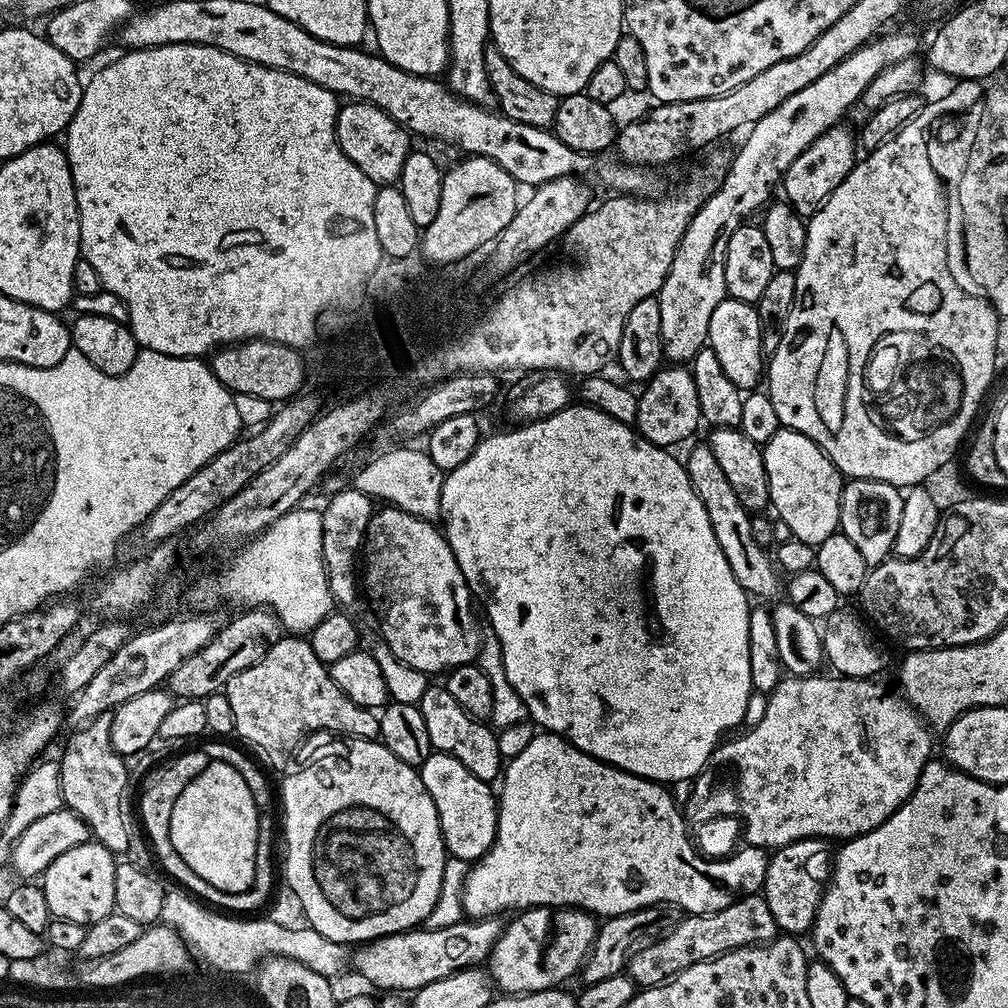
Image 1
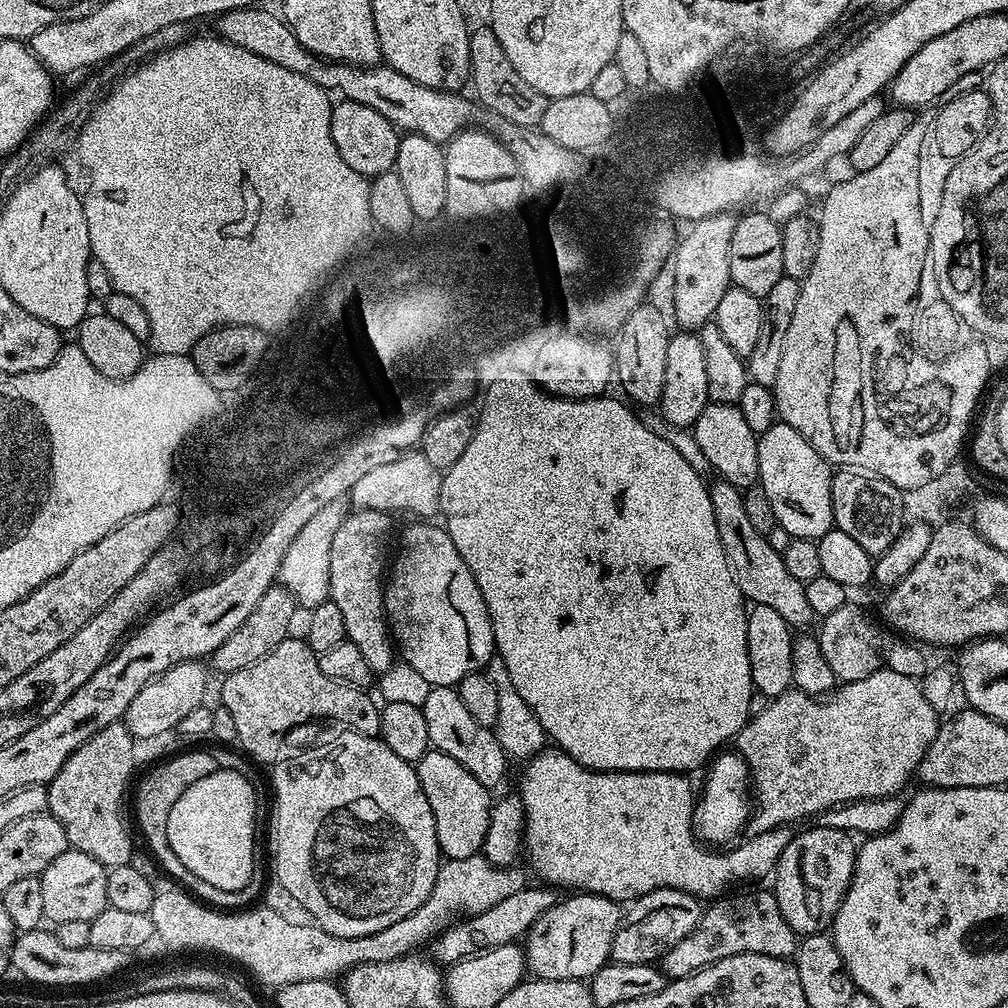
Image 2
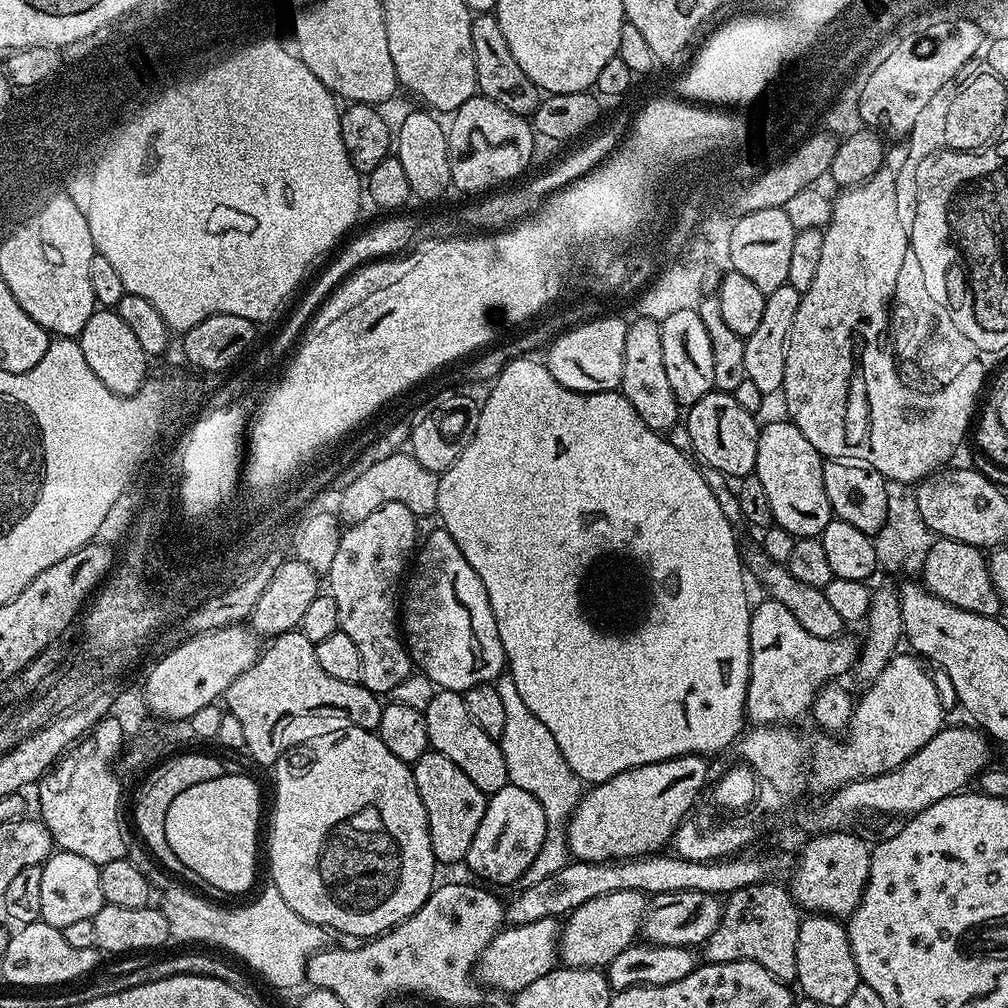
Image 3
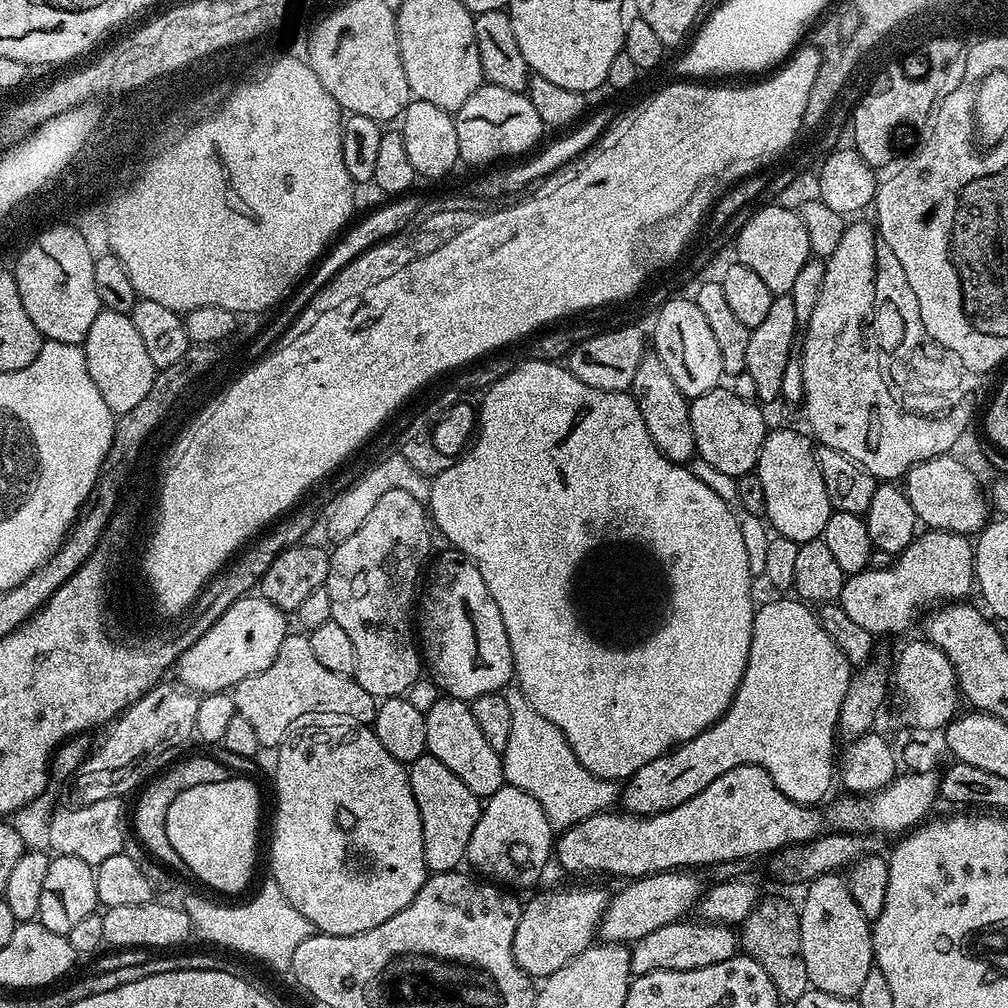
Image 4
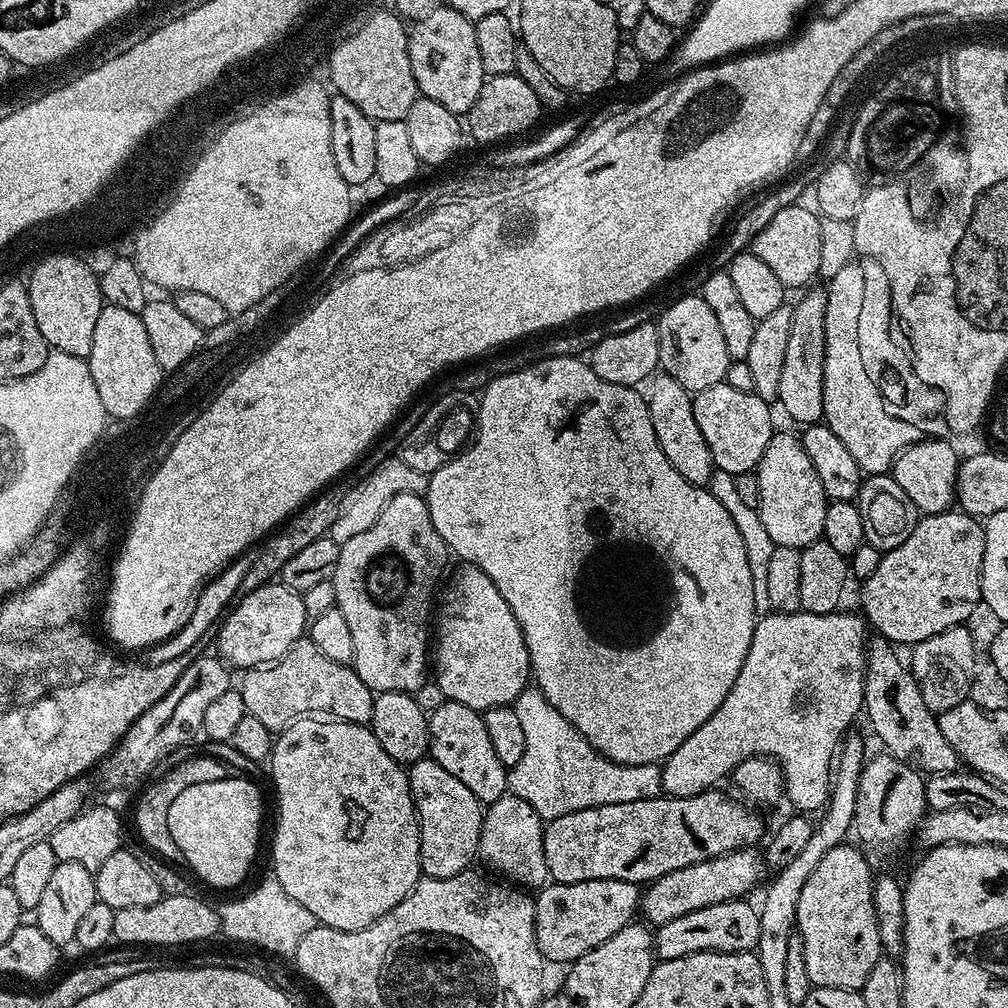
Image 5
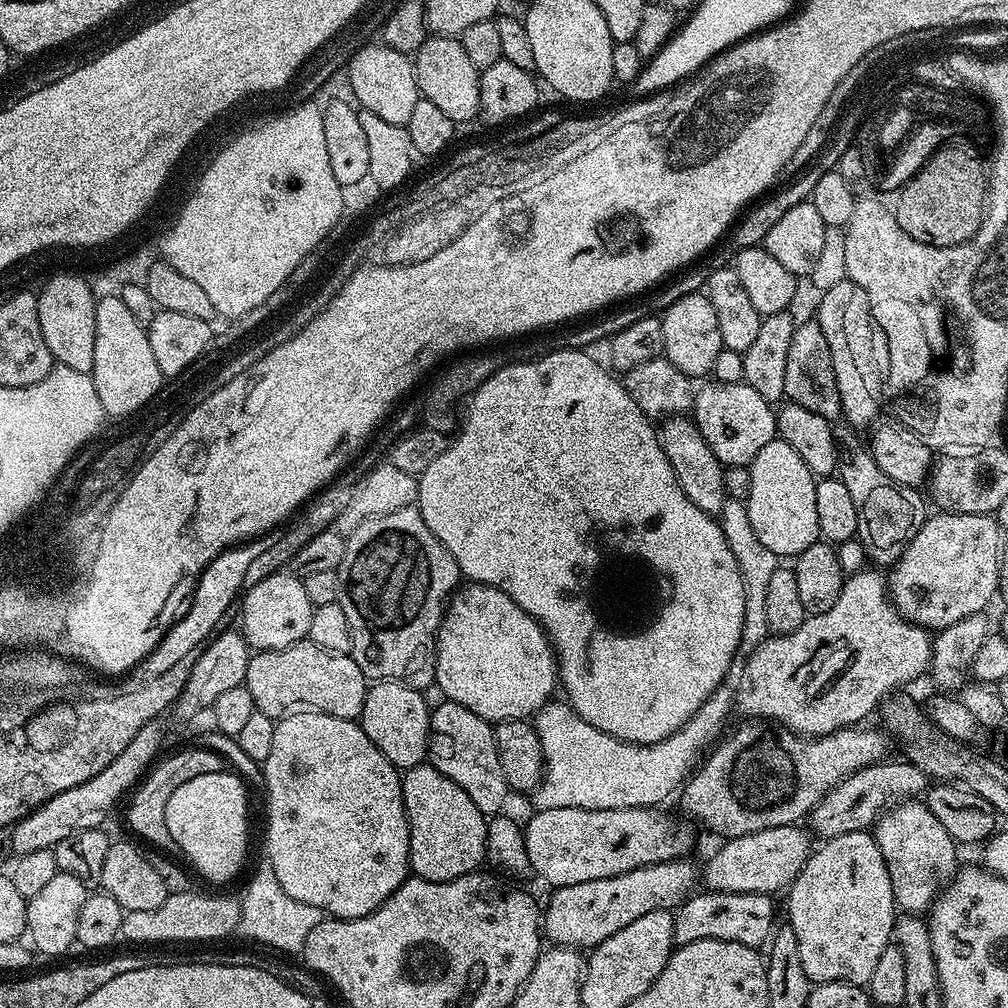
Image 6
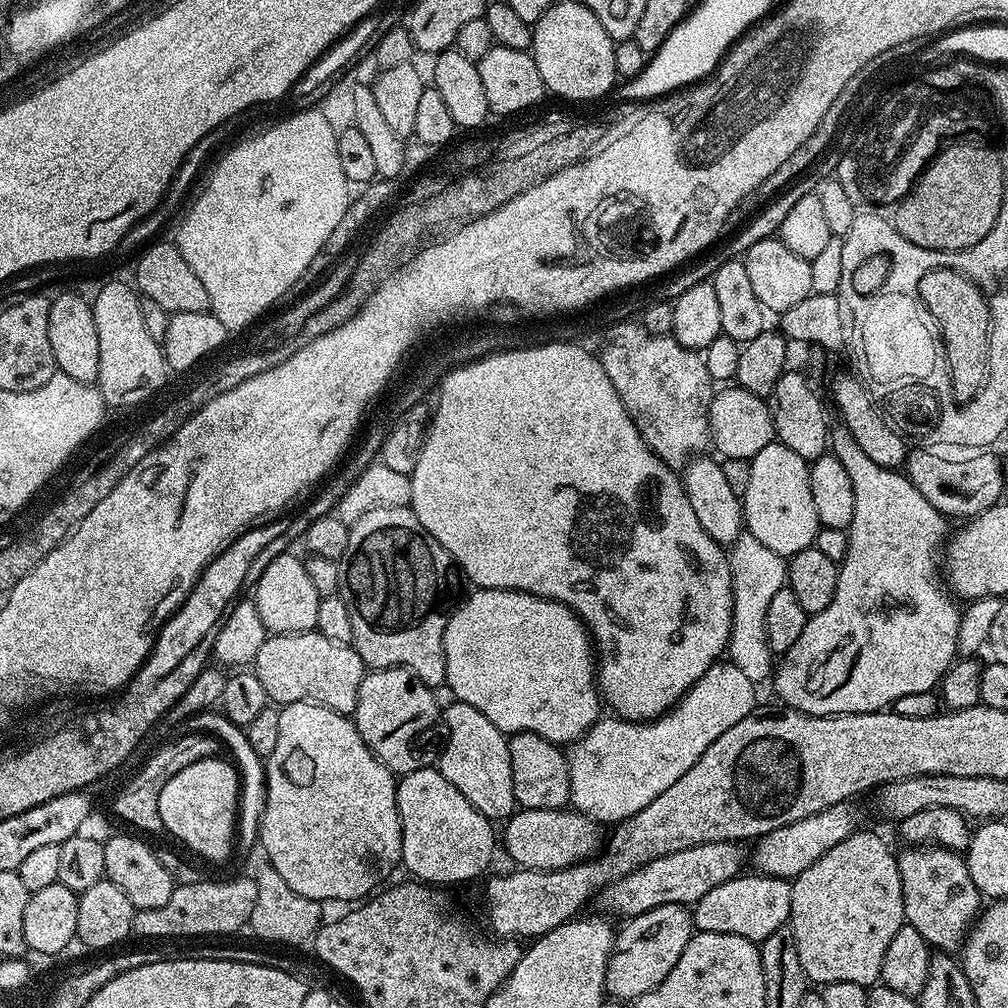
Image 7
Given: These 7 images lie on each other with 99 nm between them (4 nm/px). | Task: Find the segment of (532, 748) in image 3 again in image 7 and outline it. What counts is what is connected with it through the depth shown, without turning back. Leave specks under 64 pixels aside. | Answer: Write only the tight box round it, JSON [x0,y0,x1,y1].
[566,662,757,826]

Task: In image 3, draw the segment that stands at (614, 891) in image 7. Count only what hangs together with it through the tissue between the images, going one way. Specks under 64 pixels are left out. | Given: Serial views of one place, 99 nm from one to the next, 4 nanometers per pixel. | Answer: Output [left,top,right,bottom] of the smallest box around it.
[480,918,561,994]

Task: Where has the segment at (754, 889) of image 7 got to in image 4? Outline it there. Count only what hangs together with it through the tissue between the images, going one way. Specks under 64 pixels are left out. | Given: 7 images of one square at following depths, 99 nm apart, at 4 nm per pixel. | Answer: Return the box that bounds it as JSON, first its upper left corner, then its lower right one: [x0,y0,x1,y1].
[630,922,738,977]

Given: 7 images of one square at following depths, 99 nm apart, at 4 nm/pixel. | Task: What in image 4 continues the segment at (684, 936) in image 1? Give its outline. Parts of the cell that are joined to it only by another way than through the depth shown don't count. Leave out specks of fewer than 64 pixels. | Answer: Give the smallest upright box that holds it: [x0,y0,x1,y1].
[738,895,810,1002]

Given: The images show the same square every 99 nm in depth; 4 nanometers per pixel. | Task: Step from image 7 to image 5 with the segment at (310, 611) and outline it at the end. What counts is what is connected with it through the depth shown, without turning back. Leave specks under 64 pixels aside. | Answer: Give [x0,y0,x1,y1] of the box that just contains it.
[215,582,310,670]

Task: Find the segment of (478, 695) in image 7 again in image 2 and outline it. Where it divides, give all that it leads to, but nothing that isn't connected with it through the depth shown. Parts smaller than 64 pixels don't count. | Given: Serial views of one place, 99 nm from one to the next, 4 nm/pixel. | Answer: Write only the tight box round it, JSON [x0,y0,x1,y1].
[384,522,496,688]

